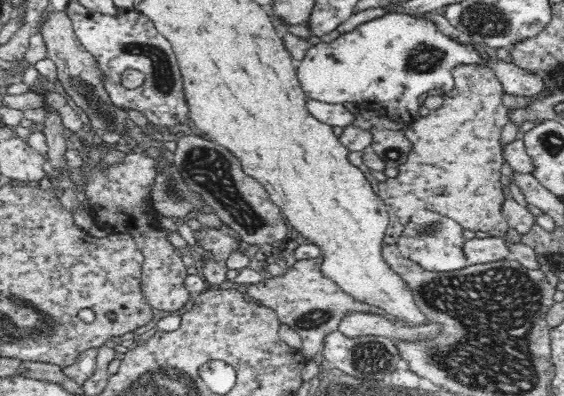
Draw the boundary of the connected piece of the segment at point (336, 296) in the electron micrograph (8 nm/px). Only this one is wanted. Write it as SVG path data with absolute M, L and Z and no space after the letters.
M323 256L311 260L297 260L294 266L286 270L282 276L269 277L257 284L241 288L248 299L263 307L271 308L277 314L280 323L286 323L293 331L299 333L302 339L300 351L307 360L312 360L315 353L322 351L324 337L338 329L341 319L347 313L357 313L357 311L372 313L381 315L392 323L400 323L400 321L395 321L395 316L383 312L381 308L353 299L335 281L323 274L321 263L323 263Z

